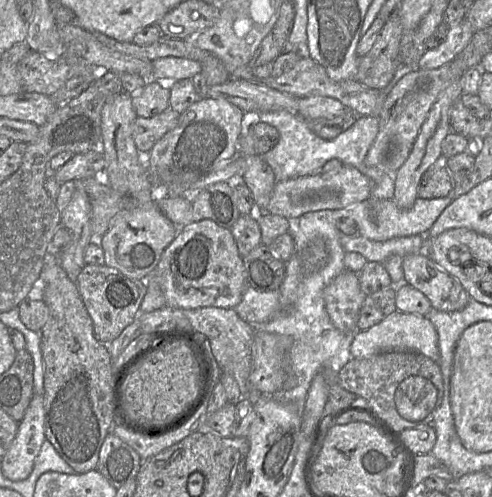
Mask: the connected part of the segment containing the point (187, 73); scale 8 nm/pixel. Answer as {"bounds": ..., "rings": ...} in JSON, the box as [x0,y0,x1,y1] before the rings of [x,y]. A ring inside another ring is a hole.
{"bounds":[152,56,202,83],"rings":[[[177,56],[157,58],[152,61],[152,65],[153,79],[169,83],[182,79],[193,79],[202,71],[198,61]]]}

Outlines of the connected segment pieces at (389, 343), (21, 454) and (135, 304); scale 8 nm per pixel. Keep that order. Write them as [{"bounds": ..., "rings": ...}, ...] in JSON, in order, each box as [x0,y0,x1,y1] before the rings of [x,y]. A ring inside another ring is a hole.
[{"bounds":[350,311,440,363],"rings":[[[395,311],[366,330],[358,330],[350,348],[351,357],[355,359],[369,358],[387,351],[407,350],[421,353],[437,363],[440,360],[438,335],[431,321],[425,316],[400,311]]]},{"bounds":[2,393,46,481],"rings":[[[34,393],[23,419],[18,423],[17,434],[2,457],[2,472],[7,479],[22,481],[30,476],[46,440],[44,423],[44,395]]]},{"bounds":[76,264,147,343],"rings":[[[86,264],[79,273],[76,284],[92,319],[94,335],[102,343],[109,343],[116,339],[128,325],[135,321],[147,292],[145,280],[130,279],[115,268],[106,265]]]}]

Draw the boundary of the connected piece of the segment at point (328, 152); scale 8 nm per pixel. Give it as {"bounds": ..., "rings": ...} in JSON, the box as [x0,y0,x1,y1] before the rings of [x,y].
{"bounds":[245,110,395,200],"rings":[[[287,110],[265,111],[245,114],[246,125],[259,119],[275,127],[279,132],[279,140],[263,157],[267,165],[276,173],[276,181],[321,173],[326,162],[338,159],[343,164],[351,165],[373,182],[372,197],[380,200],[394,200],[395,173],[381,171],[365,164],[365,157],[378,133],[376,116],[361,115],[349,129],[332,140],[317,136],[309,127],[308,121]]]}

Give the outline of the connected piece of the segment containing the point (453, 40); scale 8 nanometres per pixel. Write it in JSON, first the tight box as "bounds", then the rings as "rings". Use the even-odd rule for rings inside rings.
{"bounds":[418,18,473,69],"rings":[[[465,18],[458,24],[449,27],[443,42],[435,48],[425,49],[421,55],[418,67],[436,69],[451,62],[469,43],[473,30]]]}

